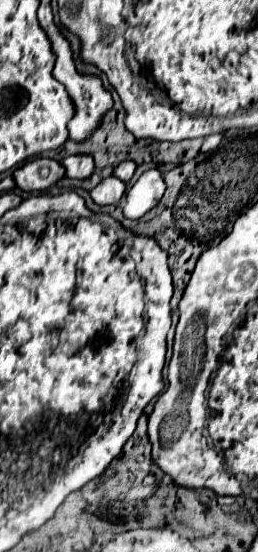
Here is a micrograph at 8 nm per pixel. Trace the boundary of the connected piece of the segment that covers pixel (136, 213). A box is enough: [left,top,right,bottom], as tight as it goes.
[123,170,165,220]

